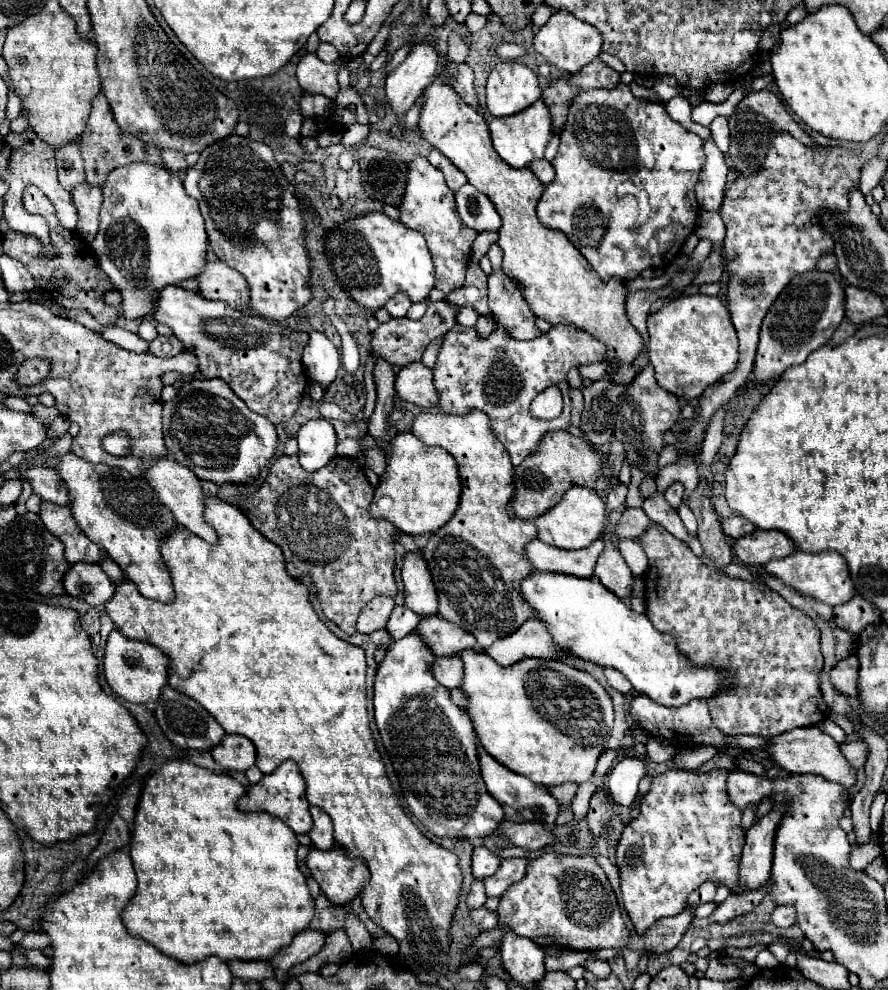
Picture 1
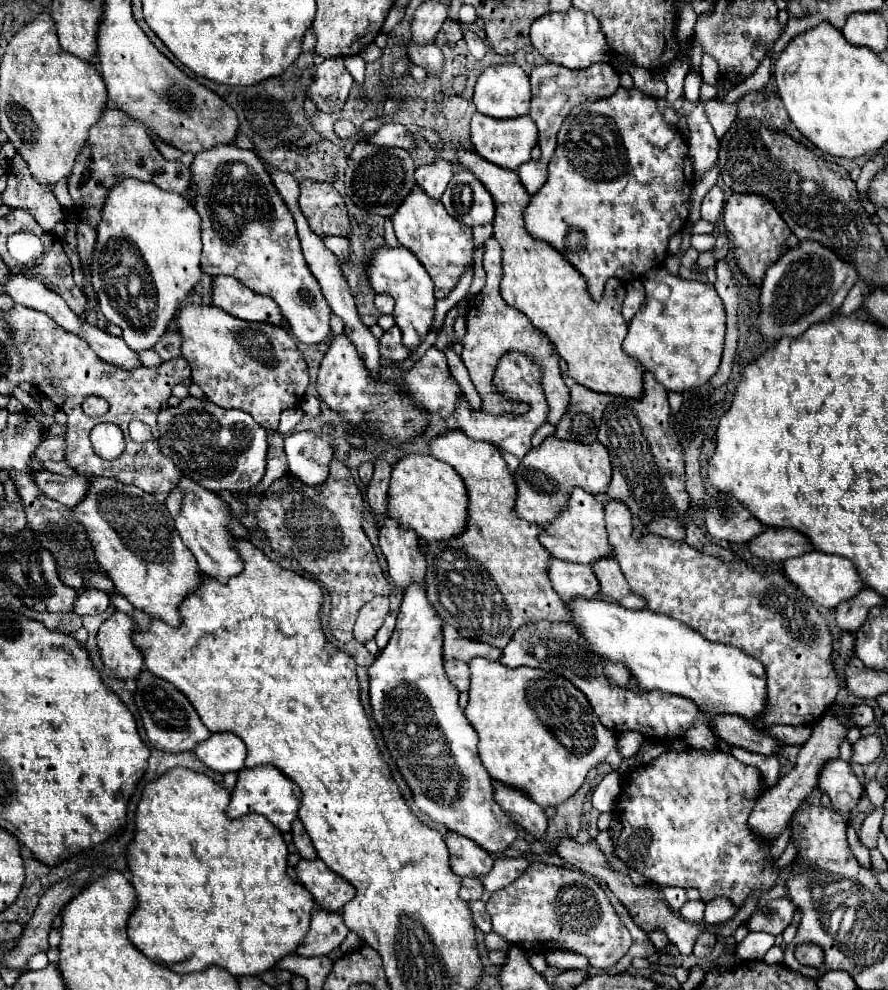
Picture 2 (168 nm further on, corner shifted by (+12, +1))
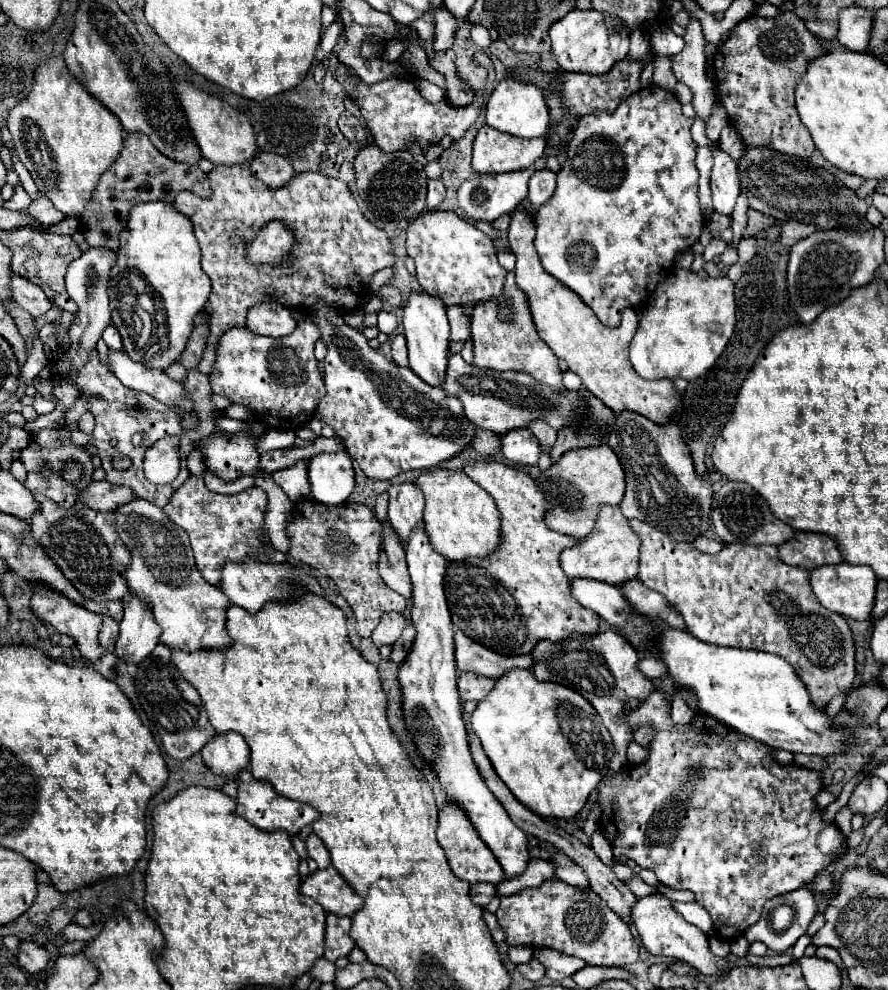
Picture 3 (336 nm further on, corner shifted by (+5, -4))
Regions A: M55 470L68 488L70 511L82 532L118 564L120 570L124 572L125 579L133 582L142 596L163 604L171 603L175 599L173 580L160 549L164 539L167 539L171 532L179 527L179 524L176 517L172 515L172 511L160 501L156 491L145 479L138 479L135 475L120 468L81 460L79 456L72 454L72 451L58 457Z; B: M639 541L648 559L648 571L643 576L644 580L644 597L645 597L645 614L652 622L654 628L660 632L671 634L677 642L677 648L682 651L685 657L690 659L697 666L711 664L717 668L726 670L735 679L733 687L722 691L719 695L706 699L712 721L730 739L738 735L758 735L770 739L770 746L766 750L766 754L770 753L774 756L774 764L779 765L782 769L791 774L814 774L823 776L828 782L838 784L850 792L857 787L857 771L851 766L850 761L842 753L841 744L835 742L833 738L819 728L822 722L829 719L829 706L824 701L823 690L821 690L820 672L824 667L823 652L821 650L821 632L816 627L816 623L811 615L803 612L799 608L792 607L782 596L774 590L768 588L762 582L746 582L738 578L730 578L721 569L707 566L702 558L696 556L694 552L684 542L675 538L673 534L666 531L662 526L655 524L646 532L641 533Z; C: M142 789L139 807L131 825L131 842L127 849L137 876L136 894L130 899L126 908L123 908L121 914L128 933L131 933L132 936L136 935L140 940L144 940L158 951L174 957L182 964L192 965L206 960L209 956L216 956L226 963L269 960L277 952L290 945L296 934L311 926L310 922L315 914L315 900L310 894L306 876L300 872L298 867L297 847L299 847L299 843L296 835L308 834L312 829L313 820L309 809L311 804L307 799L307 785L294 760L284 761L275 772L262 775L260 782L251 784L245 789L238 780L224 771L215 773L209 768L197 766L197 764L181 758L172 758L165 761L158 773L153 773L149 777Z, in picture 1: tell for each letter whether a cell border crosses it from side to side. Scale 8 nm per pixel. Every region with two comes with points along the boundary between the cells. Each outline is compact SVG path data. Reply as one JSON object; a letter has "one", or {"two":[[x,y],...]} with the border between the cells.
{"A":"one","B":{"two":[[818,726],[796,727],[769,738]]},"C":{"two":[[246,789],[236,804],[241,810],[265,811],[271,815],[276,815],[296,834]]}}

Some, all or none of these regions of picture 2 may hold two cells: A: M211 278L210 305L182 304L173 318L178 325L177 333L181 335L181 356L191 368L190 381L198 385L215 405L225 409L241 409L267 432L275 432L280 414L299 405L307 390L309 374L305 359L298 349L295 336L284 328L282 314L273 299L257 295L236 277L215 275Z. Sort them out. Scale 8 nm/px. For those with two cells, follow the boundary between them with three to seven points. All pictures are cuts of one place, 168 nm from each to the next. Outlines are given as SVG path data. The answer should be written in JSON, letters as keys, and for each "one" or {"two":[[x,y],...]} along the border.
{"A":{"two":[[210,305],[219,306],[229,314],[244,320],[270,322],[282,326]]}}

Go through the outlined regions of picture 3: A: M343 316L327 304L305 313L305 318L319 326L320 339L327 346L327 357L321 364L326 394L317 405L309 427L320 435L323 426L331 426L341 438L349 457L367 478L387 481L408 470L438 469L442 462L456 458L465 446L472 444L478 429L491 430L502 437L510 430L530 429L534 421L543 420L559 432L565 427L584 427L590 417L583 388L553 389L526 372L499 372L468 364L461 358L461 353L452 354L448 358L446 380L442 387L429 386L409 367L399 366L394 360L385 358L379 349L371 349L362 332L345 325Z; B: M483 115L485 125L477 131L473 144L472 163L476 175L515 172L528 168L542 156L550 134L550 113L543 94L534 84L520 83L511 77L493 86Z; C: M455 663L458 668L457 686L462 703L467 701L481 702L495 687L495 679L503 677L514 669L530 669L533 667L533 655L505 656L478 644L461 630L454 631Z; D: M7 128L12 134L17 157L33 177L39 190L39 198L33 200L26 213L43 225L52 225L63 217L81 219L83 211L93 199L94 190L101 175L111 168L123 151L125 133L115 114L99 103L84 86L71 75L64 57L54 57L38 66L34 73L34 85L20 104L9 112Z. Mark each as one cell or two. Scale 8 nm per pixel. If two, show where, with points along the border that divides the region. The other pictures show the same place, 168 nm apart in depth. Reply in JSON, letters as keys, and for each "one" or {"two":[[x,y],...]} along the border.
{"A":{"two":[[441,387],[449,394],[455,395],[458,398],[462,403],[465,415],[478,428]]},"B":{"two":[[485,124],[504,133],[510,133],[519,137],[544,136],[546,138]]},"C":{"two":[[459,673],[471,671],[494,679]]},"D":{"two":[[40,193],[52,204],[64,216]]}}

